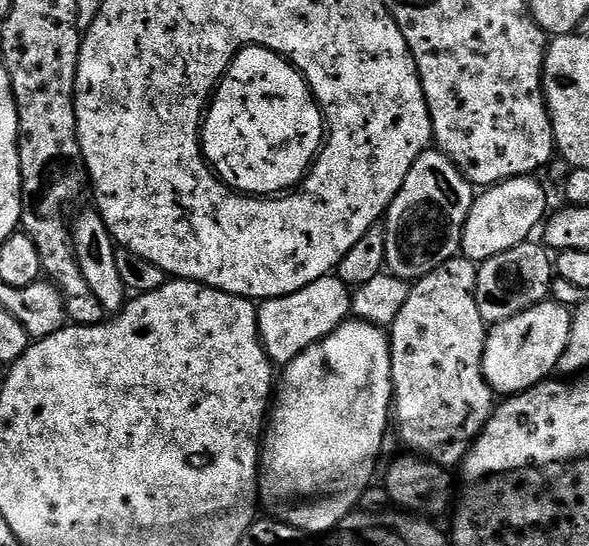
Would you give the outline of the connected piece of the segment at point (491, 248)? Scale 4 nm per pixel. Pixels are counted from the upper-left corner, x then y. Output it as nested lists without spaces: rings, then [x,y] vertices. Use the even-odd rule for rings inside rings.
[[[534,176],[514,177],[508,181],[503,181],[499,185],[484,188],[476,196],[475,202],[472,203],[472,209],[469,211],[468,219],[463,225],[462,256],[476,263],[480,261],[494,262],[495,258],[500,257],[505,251],[522,245],[524,241],[532,236],[531,232],[535,228],[536,232],[544,224],[545,218],[549,213],[549,208],[547,209],[547,193],[535,180]]]

